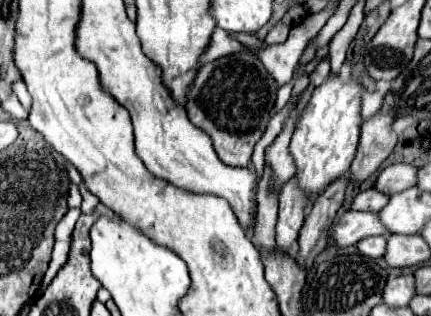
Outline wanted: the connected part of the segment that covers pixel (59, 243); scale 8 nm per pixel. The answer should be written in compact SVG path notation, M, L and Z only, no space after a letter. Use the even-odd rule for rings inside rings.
M70 209L66 213L66 217L58 223L56 227L56 245L54 245L54 251L52 251L52 261L50 261L50 267L42 279L42 287L40 287L40 293L44 293L44 289L50 285L50 281L54 279L54 275L60 271L60 267L64 267L64 263L68 261L68 251L70 251L70 241L72 241L72 229L76 225L80 217L80 209Z

